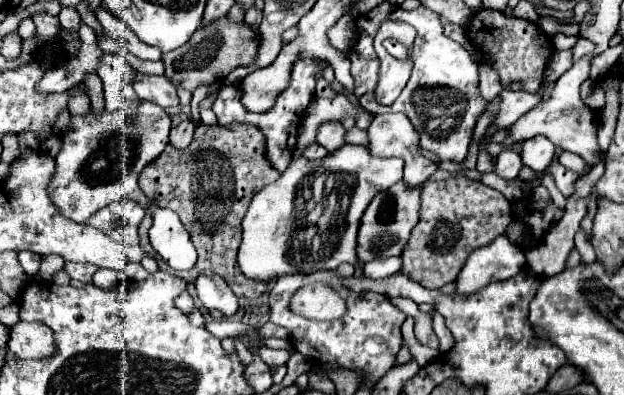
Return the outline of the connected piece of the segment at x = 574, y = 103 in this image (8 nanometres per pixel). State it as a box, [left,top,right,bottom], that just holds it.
[504,54,606,166]

